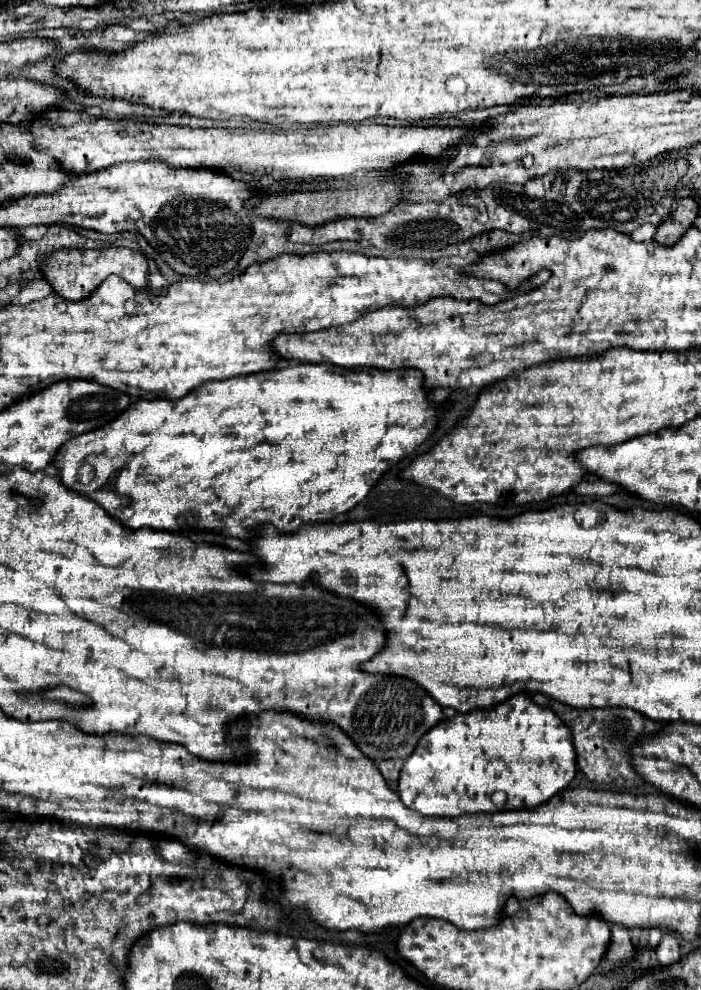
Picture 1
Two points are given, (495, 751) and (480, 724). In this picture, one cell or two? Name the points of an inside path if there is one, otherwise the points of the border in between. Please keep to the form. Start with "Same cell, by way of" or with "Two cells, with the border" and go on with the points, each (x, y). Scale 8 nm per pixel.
Same cell, by way of (498, 742)

